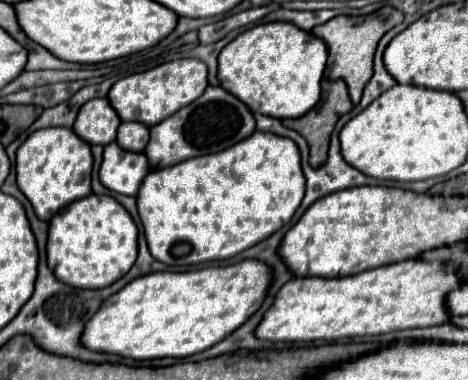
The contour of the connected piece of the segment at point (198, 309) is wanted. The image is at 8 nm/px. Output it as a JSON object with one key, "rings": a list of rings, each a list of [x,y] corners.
{"rings":[[[257,259],[185,273],[149,273],[133,279],[105,301],[105,307],[85,327],[85,345],[137,361],[189,357],[237,331],[263,305],[271,283],[271,267]]]}

